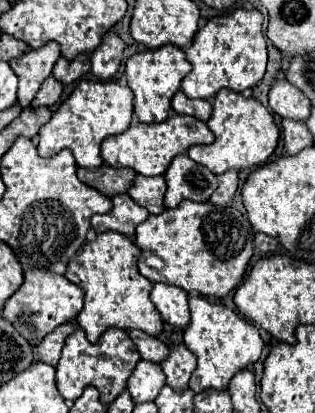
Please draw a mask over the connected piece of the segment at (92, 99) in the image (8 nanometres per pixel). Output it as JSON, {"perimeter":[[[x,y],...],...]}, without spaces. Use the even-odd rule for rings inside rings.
{"perimeter":[[[81,80],[73,94],[53,112],[51,120],[41,128],[37,150],[39,156],[51,158],[57,152],[69,148],[75,156],[77,166],[81,168],[99,168],[103,166],[101,142],[109,136],[125,132],[133,122],[133,92],[127,86],[119,86],[113,80]]]}

